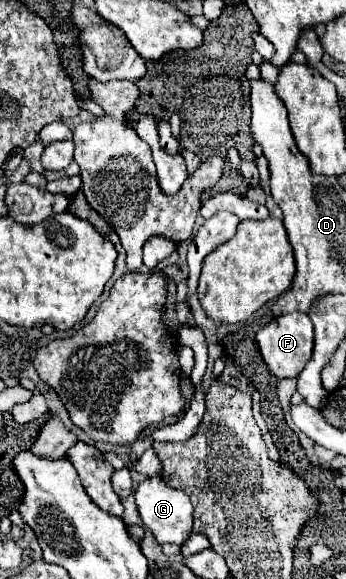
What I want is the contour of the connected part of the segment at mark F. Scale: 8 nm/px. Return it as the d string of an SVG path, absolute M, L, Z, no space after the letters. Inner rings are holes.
M288 313L282 317L272 319L266 327L262 327L256 335L260 353L270 369L270 373L278 379L282 377L298 377L304 369L304 365L308 363L310 355L312 355L312 347L314 347L314 327L312 321L306 313Z

